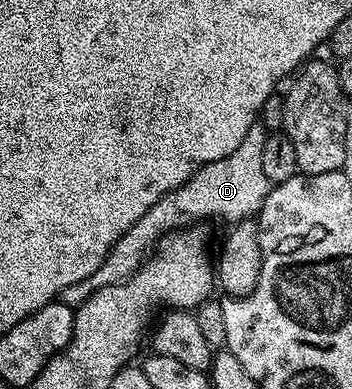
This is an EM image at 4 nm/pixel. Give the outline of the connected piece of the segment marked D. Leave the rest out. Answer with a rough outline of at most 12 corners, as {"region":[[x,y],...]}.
{"region":[[255,123],[233,154],[149,206],[89,278],[80,308],[128,280],[169,232],[258,217],[273,187]]}

